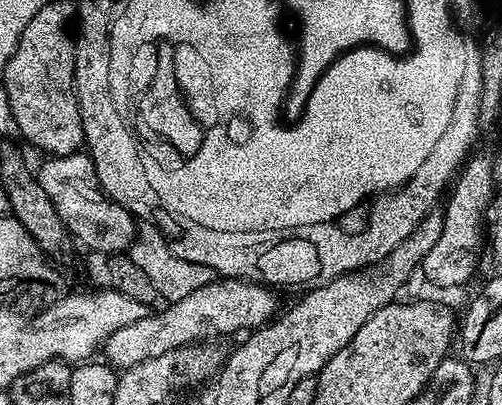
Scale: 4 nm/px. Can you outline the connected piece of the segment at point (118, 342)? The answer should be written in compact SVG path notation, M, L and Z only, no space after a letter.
M244 278L213 280L177 302L167 303L161 314L150 312L142 320L134 320L134 324L126 324L126 328L118 328L114 336L104 341L103 357L113 367L128 370L142 360L150 360L166 352L174 352L174 348L200 344L205 340L216 340L212 338L218 337L219 334L236 334L239 330L252 332L264 326L271 322L277 313L277 291L259 281L248 281Z

